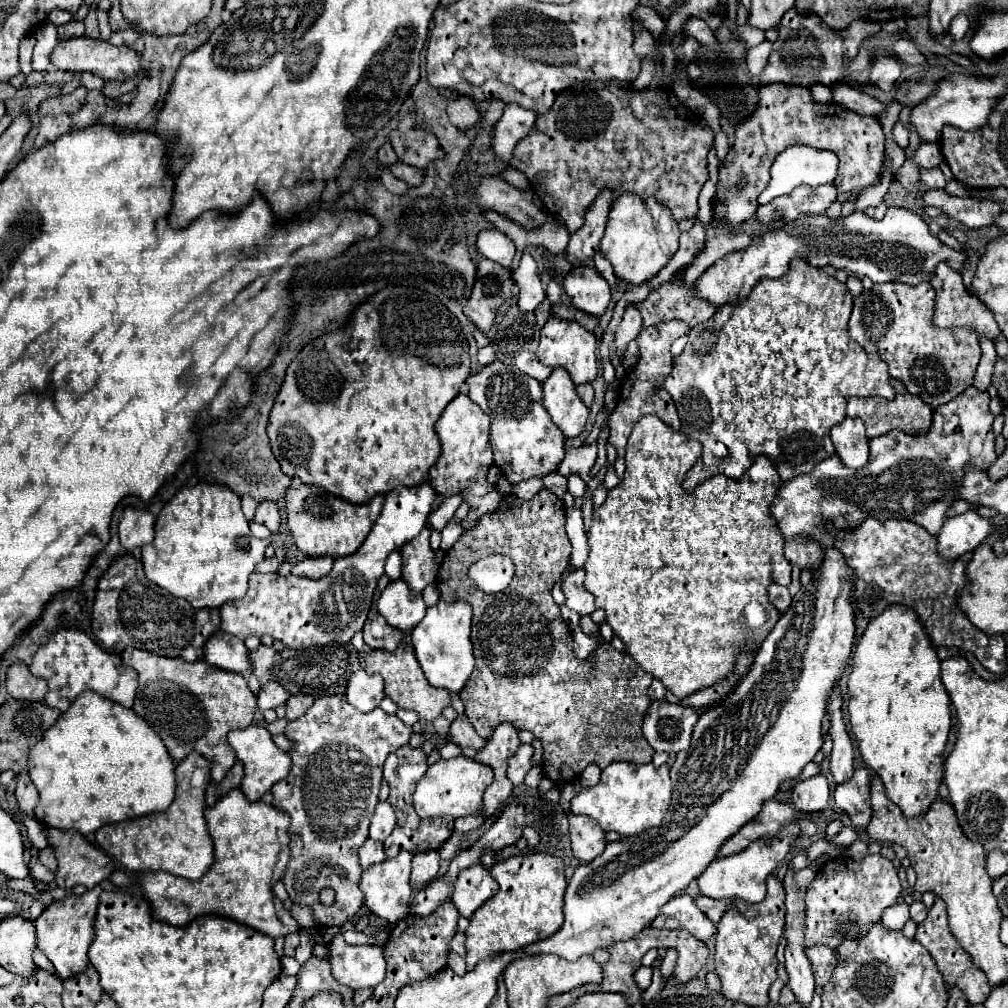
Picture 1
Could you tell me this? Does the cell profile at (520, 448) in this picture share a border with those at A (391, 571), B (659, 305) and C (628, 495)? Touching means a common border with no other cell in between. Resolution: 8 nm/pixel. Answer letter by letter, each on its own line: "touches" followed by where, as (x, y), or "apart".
A: apart
B: apart
C: apart

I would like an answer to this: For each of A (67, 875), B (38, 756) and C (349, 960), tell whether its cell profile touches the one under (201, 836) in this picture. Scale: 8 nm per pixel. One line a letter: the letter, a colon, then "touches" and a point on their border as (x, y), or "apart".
A: touches (105, 853)
B: touches (151, 813)
C: apart

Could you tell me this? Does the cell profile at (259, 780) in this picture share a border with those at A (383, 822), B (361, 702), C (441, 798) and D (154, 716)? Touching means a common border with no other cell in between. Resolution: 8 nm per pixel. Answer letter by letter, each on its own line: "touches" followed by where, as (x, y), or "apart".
A: apart
B: apart
C: apart
D: touches (228, 740)

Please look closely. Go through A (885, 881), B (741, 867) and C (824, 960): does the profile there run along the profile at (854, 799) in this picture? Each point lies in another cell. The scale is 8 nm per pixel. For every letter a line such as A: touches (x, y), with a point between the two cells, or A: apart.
A: apart
B: apart
C: apart

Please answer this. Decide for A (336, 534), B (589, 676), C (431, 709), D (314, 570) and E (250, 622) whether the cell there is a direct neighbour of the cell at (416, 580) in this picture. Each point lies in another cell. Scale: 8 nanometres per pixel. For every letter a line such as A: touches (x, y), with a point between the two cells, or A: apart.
A: apart
B: touches (439, 567)
C: apart
D: apart
E: touches (412, 538)

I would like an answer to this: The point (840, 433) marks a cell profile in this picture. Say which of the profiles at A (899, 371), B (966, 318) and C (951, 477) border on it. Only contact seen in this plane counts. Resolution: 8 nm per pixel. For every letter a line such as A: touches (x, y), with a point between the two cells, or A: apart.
A: apart
B: apart
C: touches (851, 467)

